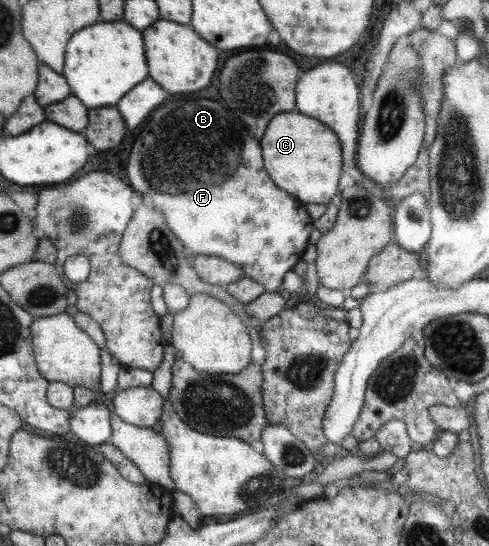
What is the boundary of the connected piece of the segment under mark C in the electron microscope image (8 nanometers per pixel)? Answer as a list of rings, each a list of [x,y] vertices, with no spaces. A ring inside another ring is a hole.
[[[281,112],[269,124],[261,148],[265,148],[265,168],[273,176],[273,184],[281,184],[285,192],[296,196],[301,202],[326,206],[335,196],[337,178],[341,174],[341,148],[327,126],[313,117],[297,112]]]

